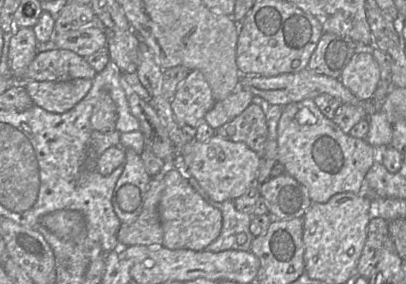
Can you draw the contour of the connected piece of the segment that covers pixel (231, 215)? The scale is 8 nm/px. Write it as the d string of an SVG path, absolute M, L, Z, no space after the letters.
M208 195L210 204L218 209L222 215L222 228L215 241L204 250L222 252L226 250L250 251L253 235L250 232L252 216L238 211L232 200L215 202Z

